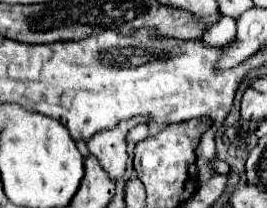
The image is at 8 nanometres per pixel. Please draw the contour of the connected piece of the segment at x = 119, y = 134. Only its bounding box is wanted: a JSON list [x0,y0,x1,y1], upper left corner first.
[87,120,145,182]

